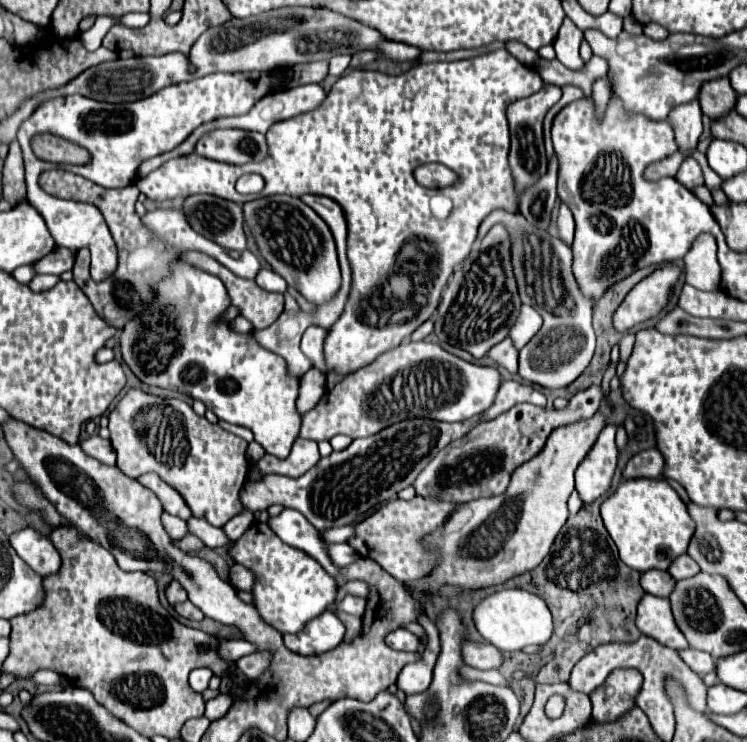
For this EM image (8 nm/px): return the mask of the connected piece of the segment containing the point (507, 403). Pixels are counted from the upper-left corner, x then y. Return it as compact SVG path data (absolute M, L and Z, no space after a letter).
M516 380L502 382L494 404L492 404L486 412L482 412L482 420L492 420L492 418L500 416L502 412L506 412L506 410L510 410L512 406L522 404L522 402L536 404L536 406L546 406L544 394L538 392L538 390L534 390L530 384L520 384L520 382L516 382Z

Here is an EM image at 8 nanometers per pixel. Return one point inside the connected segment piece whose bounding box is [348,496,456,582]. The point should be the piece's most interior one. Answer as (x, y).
(392, 536)

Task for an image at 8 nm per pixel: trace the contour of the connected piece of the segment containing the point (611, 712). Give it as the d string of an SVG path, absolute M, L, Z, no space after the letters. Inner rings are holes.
M632 668L614 670L602 688L590 694L592 718L596 722L612 722L634 706L634 698L642 686L642 674Z

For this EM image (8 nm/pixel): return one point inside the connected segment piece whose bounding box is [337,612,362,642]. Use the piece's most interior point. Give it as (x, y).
(353, 624)

